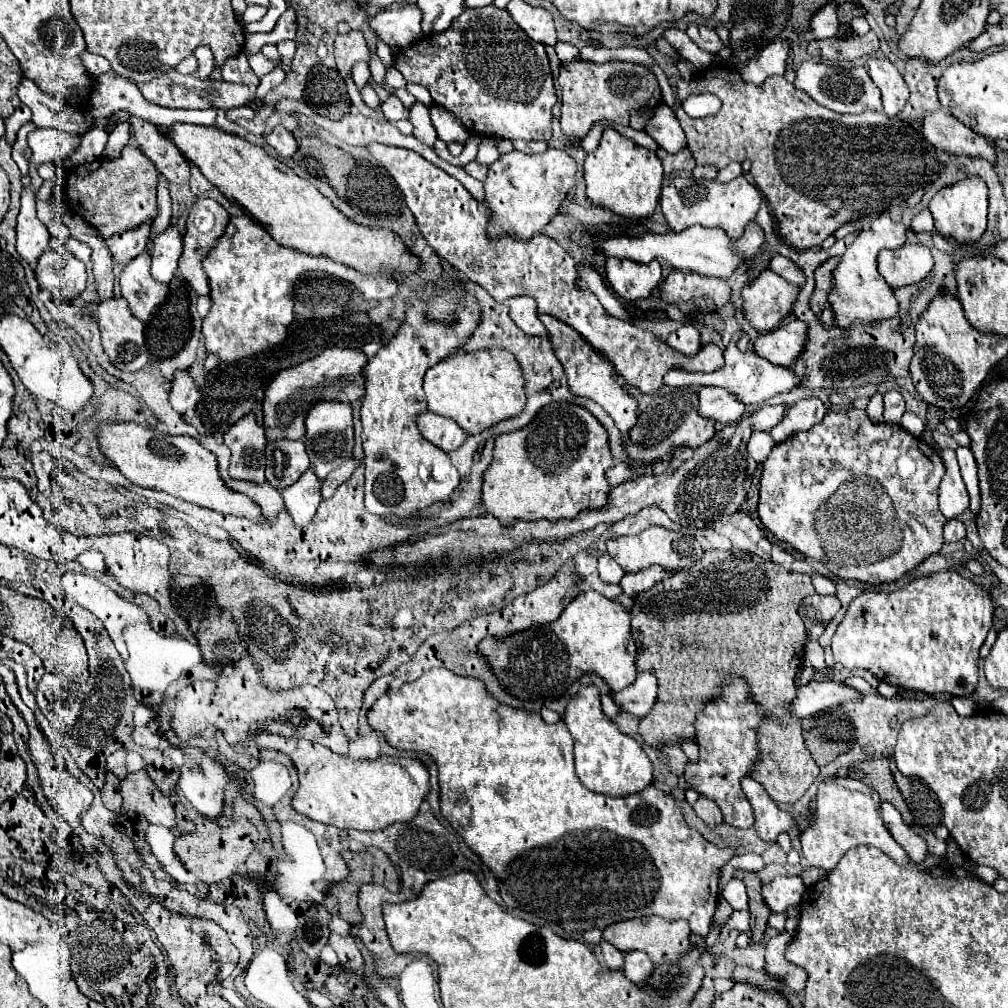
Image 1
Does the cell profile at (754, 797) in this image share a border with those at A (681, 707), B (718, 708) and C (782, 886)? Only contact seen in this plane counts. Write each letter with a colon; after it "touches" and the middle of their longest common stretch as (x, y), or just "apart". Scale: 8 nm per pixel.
A: touches (764, 788)
B: touches (747, 799)
C: apart

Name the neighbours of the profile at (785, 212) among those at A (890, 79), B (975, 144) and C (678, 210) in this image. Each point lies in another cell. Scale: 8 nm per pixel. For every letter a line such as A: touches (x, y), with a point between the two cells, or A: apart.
A: touches (888, 114)
B: touches (926, 139)
C: touches (759, 190)

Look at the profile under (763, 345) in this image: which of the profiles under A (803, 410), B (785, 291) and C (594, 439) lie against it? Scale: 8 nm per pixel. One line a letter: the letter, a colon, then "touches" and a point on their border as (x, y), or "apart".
A: apart
B: touches (771, 329)
C: apart

